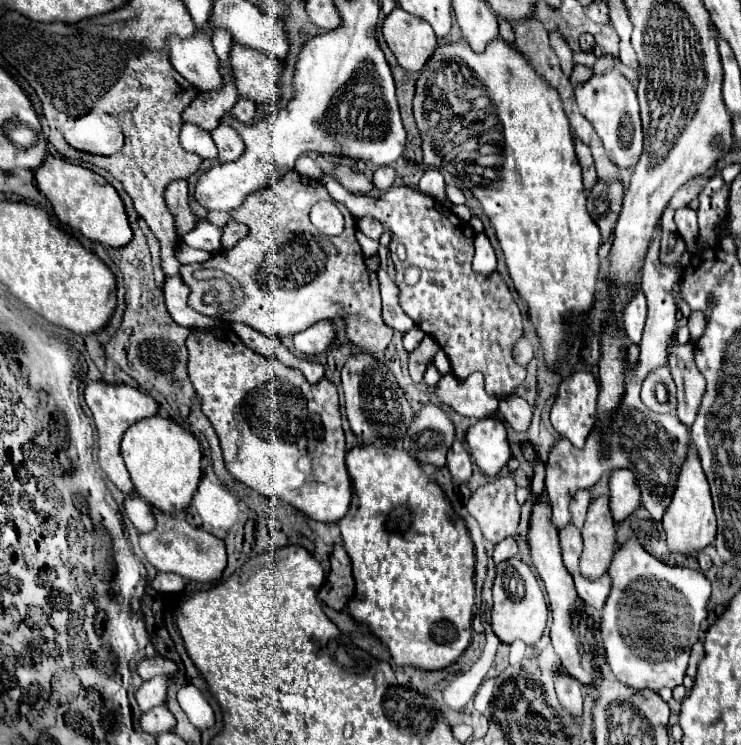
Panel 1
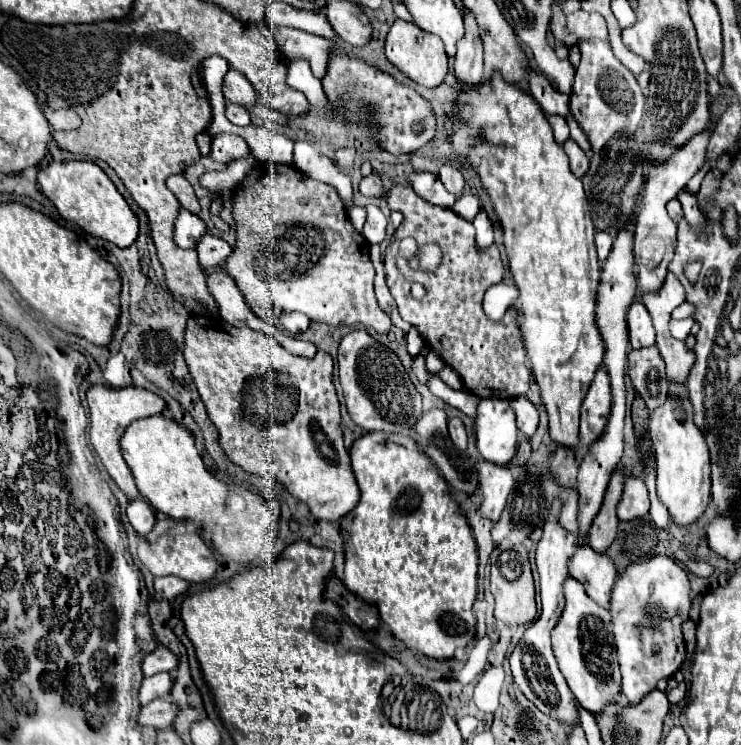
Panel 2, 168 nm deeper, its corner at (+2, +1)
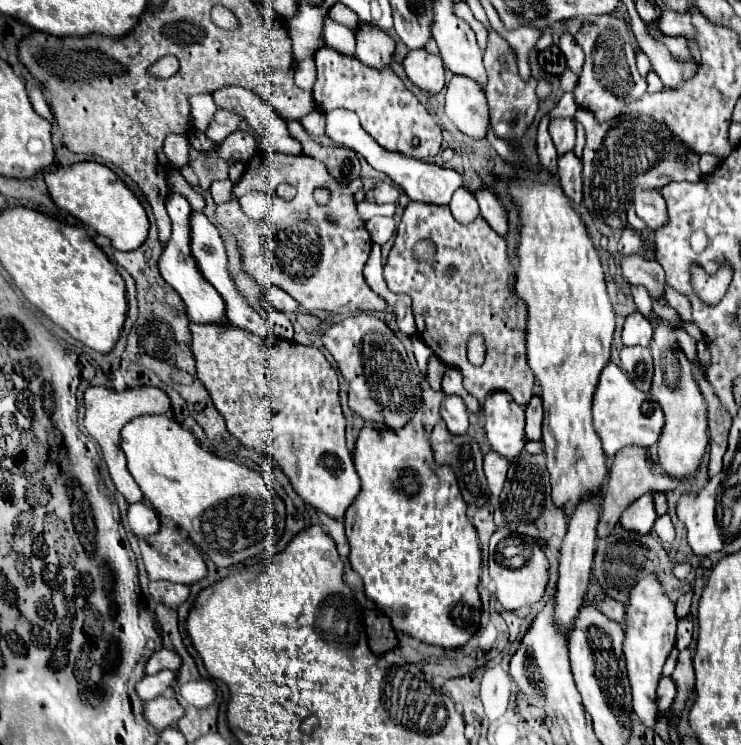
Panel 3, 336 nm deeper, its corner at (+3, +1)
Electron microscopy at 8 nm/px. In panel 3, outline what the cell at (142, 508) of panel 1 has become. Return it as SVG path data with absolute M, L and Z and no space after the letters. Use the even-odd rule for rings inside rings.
M139 501L139 503L129 505L127 521L129 521L131 531L133 531L137 537L153 535L153 533L159 529L159 515L157 515L155 509L153 509L149 503L145 503L145 501Z

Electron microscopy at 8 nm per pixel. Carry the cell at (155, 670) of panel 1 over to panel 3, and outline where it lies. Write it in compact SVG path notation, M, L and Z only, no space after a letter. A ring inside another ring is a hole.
M159 649L157 653L151 655L151 659L147 661L145 665L145 673L147 675L153 675L157 671L163 671L163 669L171 669L171 671L177 671L181 667L181 657L171 651L171 649Z

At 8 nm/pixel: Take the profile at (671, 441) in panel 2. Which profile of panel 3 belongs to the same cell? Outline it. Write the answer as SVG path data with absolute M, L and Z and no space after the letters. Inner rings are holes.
M661 321L661 325L655 329L653 341L651 341L651 353L655 359L655 375L653 375L653 387L651 397L659 403L665 425L661 429L659 441L657 441L657 455L659 465L671 479L681 481L693 481L699 473L701 459L707 451L707 405L705 399L697 387L697 383L691 377L691 363L683 355L683 351L675 351L677 345L673 343L673 337L669 333L667 321Z

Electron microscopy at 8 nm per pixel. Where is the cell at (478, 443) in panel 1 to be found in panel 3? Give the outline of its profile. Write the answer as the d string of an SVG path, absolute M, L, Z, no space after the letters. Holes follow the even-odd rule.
M497 391L485 399L481 415L491 449L503 457L517 457L525 445L523 407L517 405L509 393Z

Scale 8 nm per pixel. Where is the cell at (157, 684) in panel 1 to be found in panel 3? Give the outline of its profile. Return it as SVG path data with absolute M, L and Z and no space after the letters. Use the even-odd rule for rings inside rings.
M169 669L161 671L161 673L155 673L155 675L145 675L145 677L137 683L135 691L137 691L137 695L139 695L143 701L149 701L149 699L153 699L153 697L163 695L167 689L171 689L171 685L175 683L175 677L177 677L177 673L175 673L175 671L169 671Z

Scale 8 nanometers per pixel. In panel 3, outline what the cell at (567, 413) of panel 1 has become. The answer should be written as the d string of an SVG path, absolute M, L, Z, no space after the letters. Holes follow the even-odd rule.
M609 363L601 373L597 391L593 395L593 427L603 443L605 455L613 457L619 449L627 445L651 447L653 443L657 443L659 431L663 427L663 413L659 405L651 401L647 393L639 391L615 363Z

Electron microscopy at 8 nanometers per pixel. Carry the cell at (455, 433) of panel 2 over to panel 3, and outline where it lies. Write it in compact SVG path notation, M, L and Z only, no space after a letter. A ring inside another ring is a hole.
M457 395L445 397L445 403L441 407L441 417L453 435L465 435L467 433L469 413L467 413L467 407L465 407L461 397L457 397Z

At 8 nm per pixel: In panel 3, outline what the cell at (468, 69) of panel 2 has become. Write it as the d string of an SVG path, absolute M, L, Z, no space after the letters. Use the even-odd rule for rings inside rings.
M453 75L447 83L445 113L465 135L481 139L487 133L489 111L481 85L465 75Z

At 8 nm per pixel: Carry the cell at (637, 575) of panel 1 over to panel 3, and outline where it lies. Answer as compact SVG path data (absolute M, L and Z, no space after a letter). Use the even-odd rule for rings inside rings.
M655 573L639 579L629 593L629 603L625 607L625 641L623 653L627 661L627 677L631 685L633 697L633 711L641 717L641 721L649 727L655 725L659 717L655 705L655 689L661 679L663 665L669 653L675 649L675 631L677 631L677 617L675 617L675 603L663 589L663 583Z

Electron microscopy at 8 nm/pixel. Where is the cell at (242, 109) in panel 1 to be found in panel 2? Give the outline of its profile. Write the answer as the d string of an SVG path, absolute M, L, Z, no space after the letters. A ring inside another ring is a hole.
M226 105L226 119L234 125L250 125L250 113L238 105Z

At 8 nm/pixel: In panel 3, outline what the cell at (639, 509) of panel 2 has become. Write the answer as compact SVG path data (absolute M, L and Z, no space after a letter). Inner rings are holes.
M645 493L637 501L633 501L621 515L621 525L631 531L649 533L655 523L655 507L653 507L653 495Z

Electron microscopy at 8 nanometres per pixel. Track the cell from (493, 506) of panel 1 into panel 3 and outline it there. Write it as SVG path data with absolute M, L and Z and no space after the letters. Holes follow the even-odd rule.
M489 451L489 453L485 455L485 465L483 465L483 469L485 469L487 483L489 483L489 491L491 491L493 495L501 493L501 487L503 487L503 483L505 483L507 469L509 469L509 459L505 459L505 457Z

